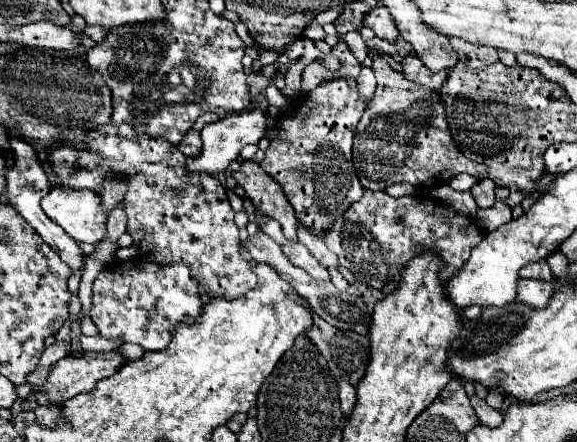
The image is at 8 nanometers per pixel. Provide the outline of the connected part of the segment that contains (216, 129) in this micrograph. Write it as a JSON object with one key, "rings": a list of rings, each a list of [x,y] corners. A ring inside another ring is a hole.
{"rings":[[[260,107],[246,109],[240,115],[228,115],[214,123],[206,125],[201,131],[202,155],[196,159],[188,159],[190,171],[206,171],[210,175],[224,173],[232,161],[238,159],[244,145],[258,143],[266,135],[266,111]]]}

